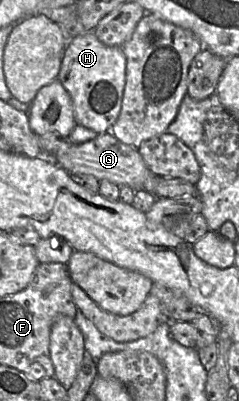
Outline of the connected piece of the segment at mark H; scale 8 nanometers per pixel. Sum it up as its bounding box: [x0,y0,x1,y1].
[57,32,126,133]

